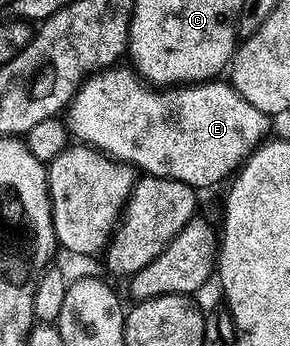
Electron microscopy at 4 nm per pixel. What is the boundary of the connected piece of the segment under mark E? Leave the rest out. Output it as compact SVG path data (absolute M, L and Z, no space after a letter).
M120 68L101 69L84 78L67 106L66 125L77 142L127 163L141 174L169 177L203 191L207 185L216 185L224 176L227 178L268 135L269 114L246 103L227 80L209 79L199 83L180 83L175 87L153 87L135 68Z

